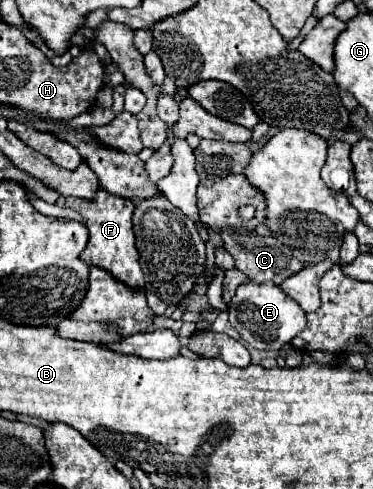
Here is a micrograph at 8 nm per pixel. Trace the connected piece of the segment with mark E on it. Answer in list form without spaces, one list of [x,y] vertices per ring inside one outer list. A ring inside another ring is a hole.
[[[247,281],[239,287],[241,289],[237,289],[235,297],[229,303],[229,321],[247,345],[263,351],[279,351],[283,345],[291,343],[291,339],[299,331],[305,329],[305,311],[293,299],[289,299],[277,285]]]

